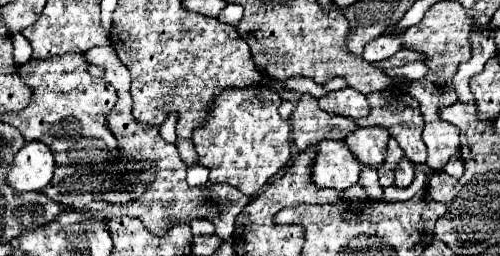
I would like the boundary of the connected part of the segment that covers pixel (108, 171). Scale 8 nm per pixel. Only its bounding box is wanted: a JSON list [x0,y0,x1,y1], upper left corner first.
[43,46,253,240]

